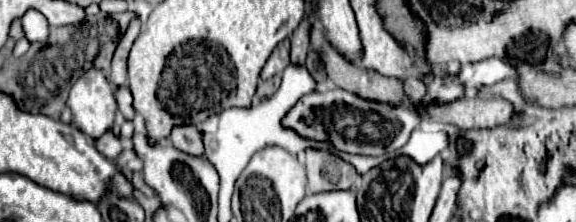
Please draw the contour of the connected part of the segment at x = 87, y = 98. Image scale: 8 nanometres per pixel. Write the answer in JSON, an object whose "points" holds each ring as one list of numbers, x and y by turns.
{"points":[[87,70,73,84,67,106,73,114,73,124,93,140,113,128,117,112,115,90,101,70]]}

